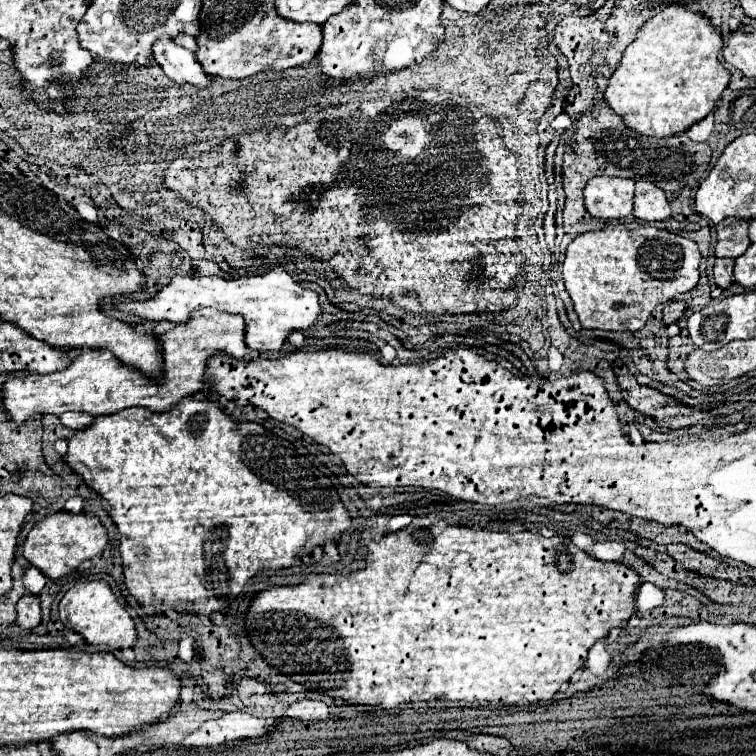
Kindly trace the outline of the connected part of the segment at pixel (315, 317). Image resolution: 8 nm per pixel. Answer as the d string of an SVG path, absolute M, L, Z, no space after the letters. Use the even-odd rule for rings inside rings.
M274 268L262 276L242 276L238 280L228 280L222 276L176 276L164 286L152 300L120 300L116 304L124 312L132 312L144 320L168 320L168 322L188 322L192 312L202 308L216 308L228 314L240 314L246 320L246 344L252 350L280 350L290 332L310 330L320 318L322 308L316 300L314 290L304 288L294 282L290 274L282 268Z

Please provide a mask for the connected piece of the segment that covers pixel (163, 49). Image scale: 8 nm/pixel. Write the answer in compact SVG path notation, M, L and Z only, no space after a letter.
M160 38L154 44L154 58L164 74L180 86L194 86L202 90L214 82L214 76L208 76L204 68L200 68L200 62L190 50L176 46L168 38Z

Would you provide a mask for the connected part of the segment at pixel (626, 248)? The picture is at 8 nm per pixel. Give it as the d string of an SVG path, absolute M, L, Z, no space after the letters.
M608 224L602 230L578 234L566 250L562 278L566 292L574 302L574 310L582 328L600 330L638 330L646 324L650 312L674 296L692 290L700 278L702 254L694 240L682 238L674 232L642 224Z

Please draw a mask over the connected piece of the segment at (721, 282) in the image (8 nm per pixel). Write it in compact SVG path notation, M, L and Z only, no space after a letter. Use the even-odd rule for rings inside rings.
M716 258L716 262L714 262L714 282L716 282L716 286L726 290L734 282L732 270L734 270L732 258Z

